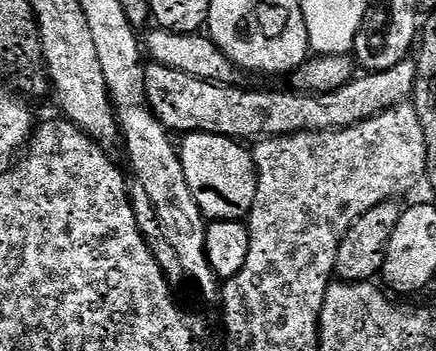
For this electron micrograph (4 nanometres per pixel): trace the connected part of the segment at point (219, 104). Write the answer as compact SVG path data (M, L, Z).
M406 59L400 61L394 69L388 69L382 73L361 75L335 91L319 94L304 91L284 93L281 89L265 89L260 93L257 89L241 89L240 84L221 85L217 81L195 79L195 75L187 75L187 71L175 71L171 67L149 63L143 69L145 103L149 106L150 112L161 120L163 127L168 129L170 134L210 133L216 137L232 137L234 141L253 143L267 137L286 137L292 133L306 133L316 129L346 129L379 115L384 109L408 102L413 96L416 66L416 60Z

